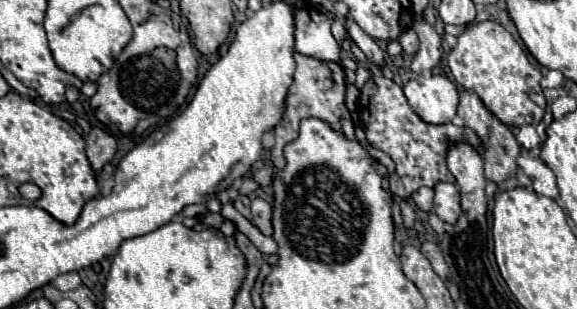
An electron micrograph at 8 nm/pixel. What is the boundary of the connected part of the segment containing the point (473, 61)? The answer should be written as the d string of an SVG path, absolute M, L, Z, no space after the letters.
M496 22L470 24L458 36L456 48L448 56L448 66L458 84L478 94L484 106L506 126L538 124L544 116L546 100L540 88L542 74L528 62L520 44Z

